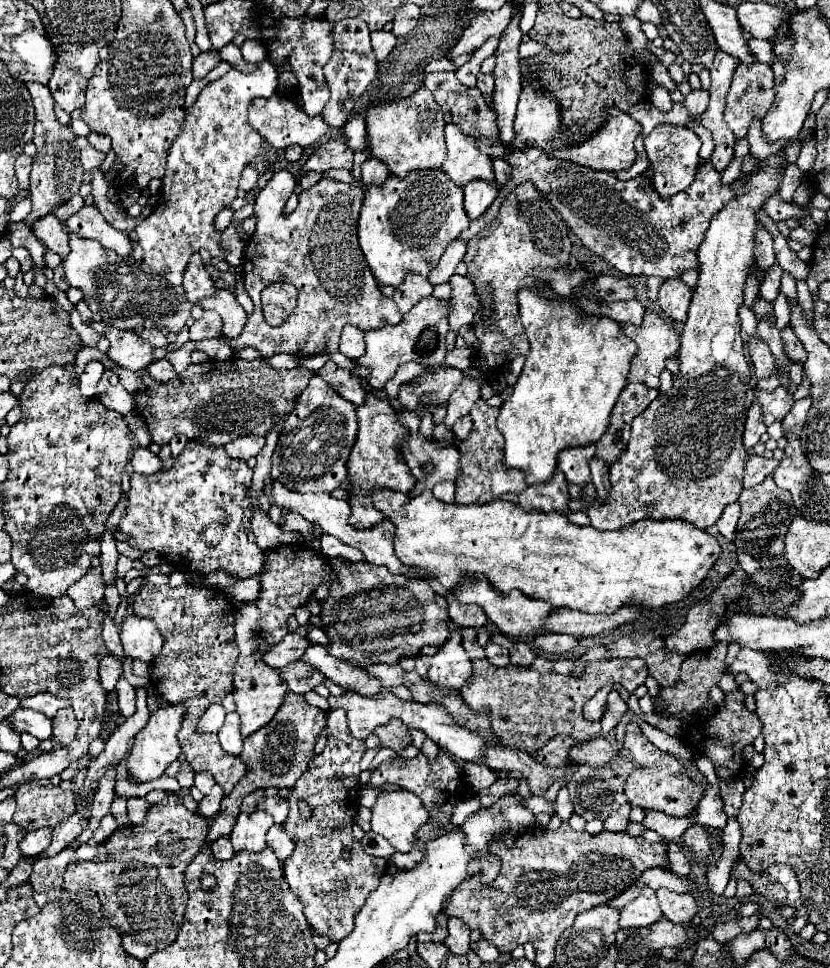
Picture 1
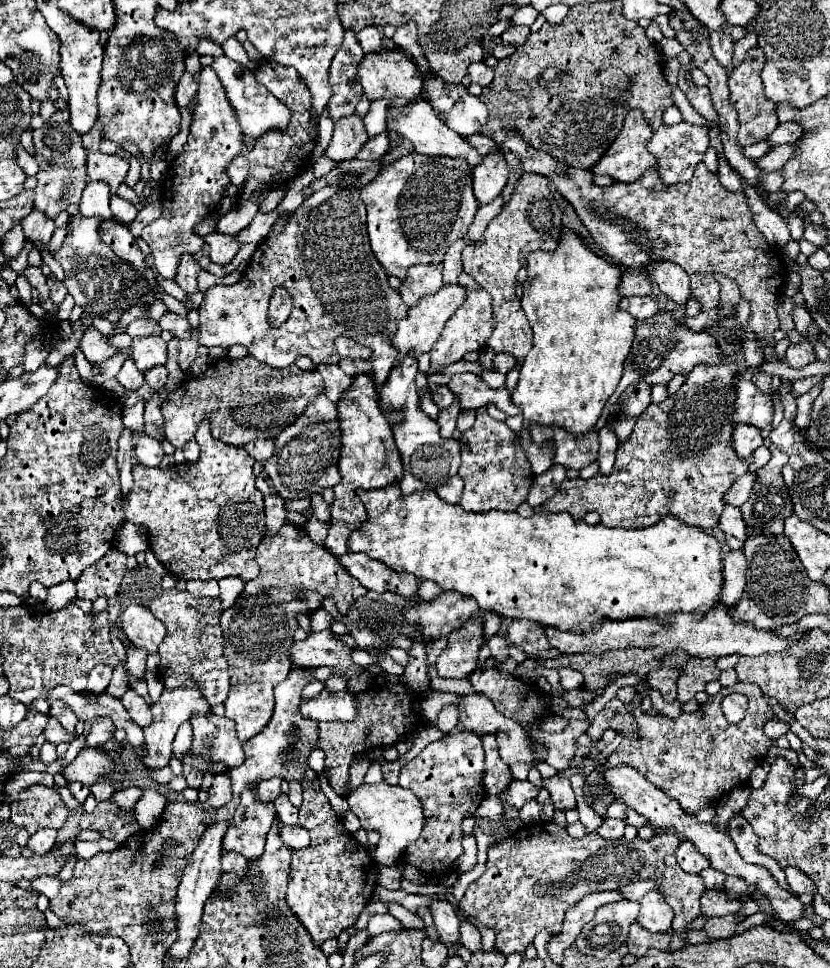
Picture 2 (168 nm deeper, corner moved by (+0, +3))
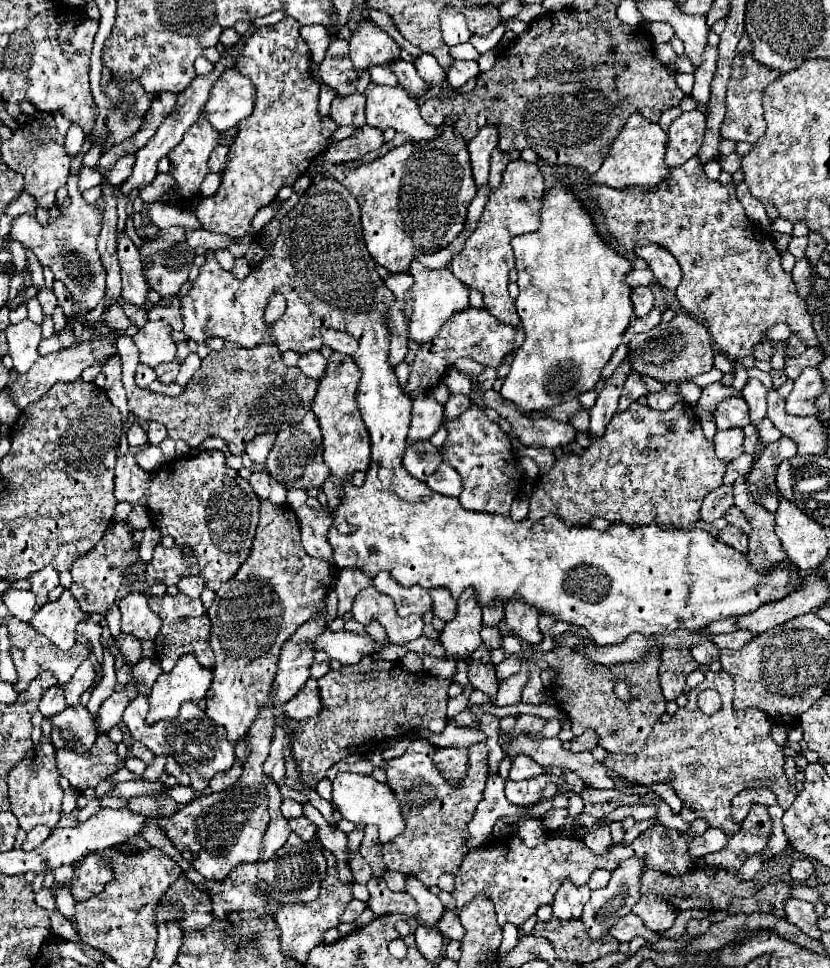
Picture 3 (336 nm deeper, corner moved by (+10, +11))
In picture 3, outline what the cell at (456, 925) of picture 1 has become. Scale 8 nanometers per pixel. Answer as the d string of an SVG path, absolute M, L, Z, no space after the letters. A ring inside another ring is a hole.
M409 877L407 879L407 893L413 895L413 899L417 901L417 917L423 925L435 927L437 919L441 919L441 915L445 913L443 903L437 899L437 895L433 895L419 879Z

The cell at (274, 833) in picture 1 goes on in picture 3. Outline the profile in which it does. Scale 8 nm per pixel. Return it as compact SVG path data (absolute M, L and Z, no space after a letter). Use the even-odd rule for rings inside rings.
M297 817L297 819L289 819L289 829L293 833L297 833L303 841L309 841L317 835L317 827L307 819L307 817Z

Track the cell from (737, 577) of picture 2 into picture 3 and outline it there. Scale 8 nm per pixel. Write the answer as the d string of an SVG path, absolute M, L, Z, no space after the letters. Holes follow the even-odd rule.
M727 525L723 531L719 531L717 539L723 541L723 543L727 543L729 547L733 547L737 551L747 551L747 535L739 527Z

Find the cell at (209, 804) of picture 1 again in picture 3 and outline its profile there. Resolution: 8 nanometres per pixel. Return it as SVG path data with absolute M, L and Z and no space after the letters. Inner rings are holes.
M235 761L235 765L233 765L229 771L221 771L221 773L217 773L217 775L213 775L213 779L209 781L209 789L207 789L207 791L217 793L217 791L223 791L223 789L227 789L229 785L233 785L233 783L241 777L241 771L243 771L241 767L243 767L243 765Z

